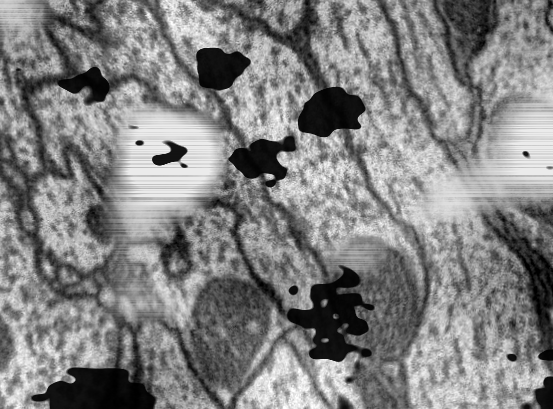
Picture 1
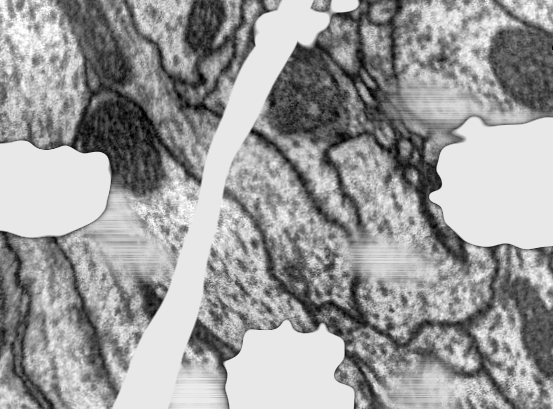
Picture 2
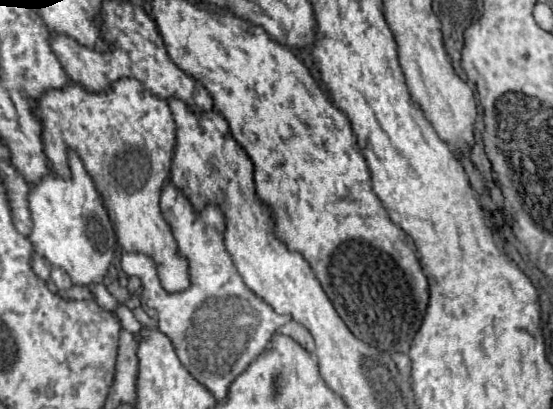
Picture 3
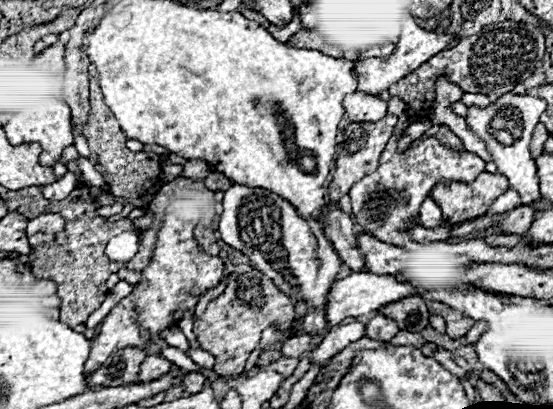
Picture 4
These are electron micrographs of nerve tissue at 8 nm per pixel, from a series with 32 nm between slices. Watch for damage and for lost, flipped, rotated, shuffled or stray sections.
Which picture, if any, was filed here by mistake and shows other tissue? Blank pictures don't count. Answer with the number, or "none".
4

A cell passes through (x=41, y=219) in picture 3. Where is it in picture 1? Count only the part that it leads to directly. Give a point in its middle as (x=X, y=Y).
(x=76, y=226)

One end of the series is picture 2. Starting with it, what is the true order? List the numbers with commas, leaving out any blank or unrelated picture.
2, 3, 1

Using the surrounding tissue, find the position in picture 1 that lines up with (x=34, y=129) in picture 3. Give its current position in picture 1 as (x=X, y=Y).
(x=34, y=127)

